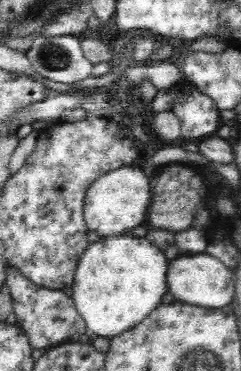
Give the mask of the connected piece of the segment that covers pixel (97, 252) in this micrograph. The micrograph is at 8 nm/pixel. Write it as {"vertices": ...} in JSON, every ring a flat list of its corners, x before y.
{"vertices":[[124,234,101,237,98,242,89,244,77,260,71,296,86,328,98,337,111,340,144,320,168,292,166,273,169,264,164,252,146,238]]}

